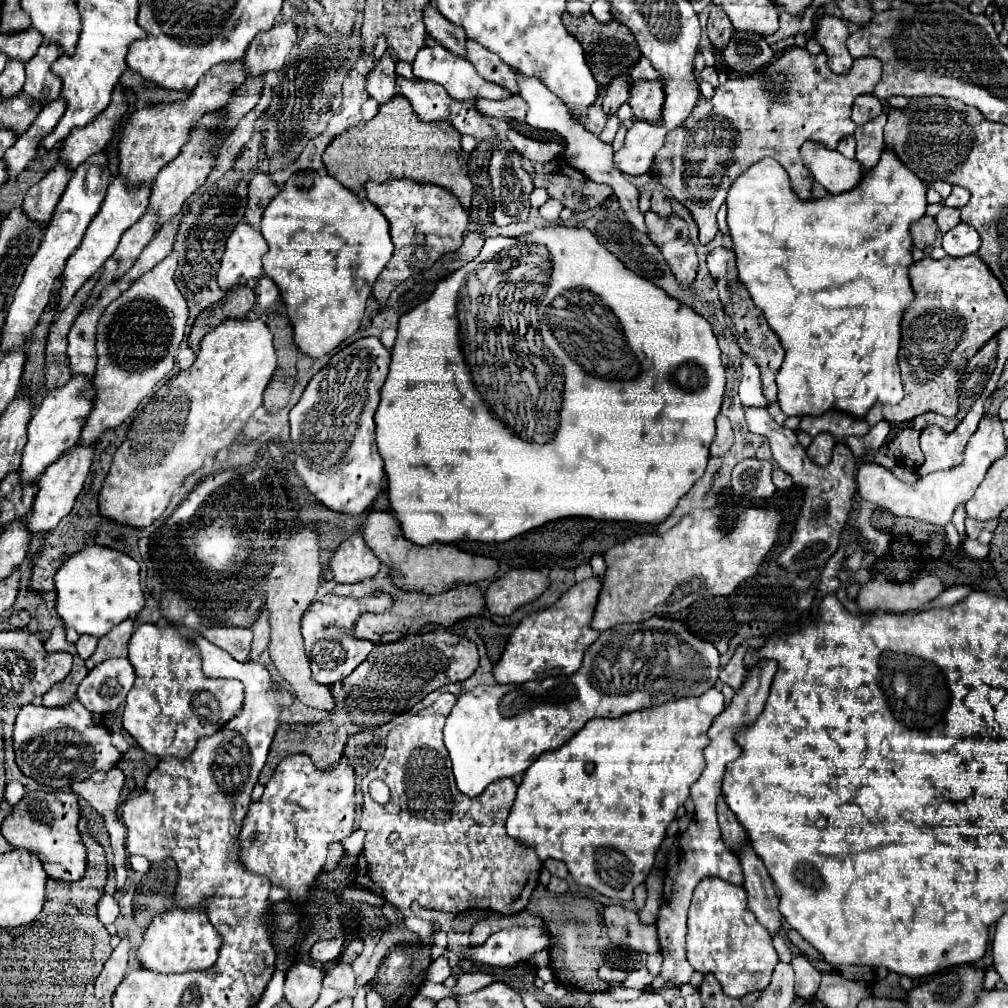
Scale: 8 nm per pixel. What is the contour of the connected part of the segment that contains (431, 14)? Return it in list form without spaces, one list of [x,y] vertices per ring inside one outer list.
[[[433,4],[425,8],[425,26],[427,26],[429,36],[435,42],[439,42],[443,48],[447,48],[451,54],[455,56],[467,54],[465,30],[449,24],[449,20],[445,20],[445,16],[441,16]]]

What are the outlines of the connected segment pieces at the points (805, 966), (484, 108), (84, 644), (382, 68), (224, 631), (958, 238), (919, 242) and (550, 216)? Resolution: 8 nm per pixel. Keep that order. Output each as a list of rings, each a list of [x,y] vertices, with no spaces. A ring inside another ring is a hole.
[[[805,956],[793,958],[791,964],[795,970],[795,996],[799,996],[799,998],[815,996],[815,992],[819,988],[821,972]]]
[[[509,96],[505,100],[477,100],[477,108],[485,118],[497,118],[497,120],[515,120],[525,122],[527,104],[521,96]]]
[[[85,634],[79,638],[79,642],[77,642],[75,646],[77,646],[77,652],[79,652],[79,656],[81,656],[83,660],[87,660],[87,658],[95,652],[95,642],[97,642],[95,638],[85,636]]]
[[[385,54],[377,66],[373,68],[373,72],[367,78],[367,92],[369,96],[373,96],[379,104],[389,102],[393,96],[397,96],[395,90],[395,62],[389,54]]]
[[[215,626],[215,628],[207,628],[203,636],[215,646],[229,652],[237,662],[245,662],[249,658],[249,648],[253,640],[253,632],[249,628]]]
[[[959,222],[953,230],[943,234],[943,248],[949,256],[955,256],[955,258],[969,256],[969,254],[975,254],[979,246],[981,246],[981,238],[975,228],[969,228],[969,224]]]
[[[921,216],[911,224],[909,232],[911,232],[913,244],[919,250],[927,250],[933,246],[933,240],[937,236],[937,224],[933,224],[933,216]]]
[[[549,198],[549,200],[539,208],[541,216],[543,216],[545,220],[549,220],[549,222],[557,222],[561,210],[563,210],[563,204],[561,204],[559,200],[553,200],[553,198]]]

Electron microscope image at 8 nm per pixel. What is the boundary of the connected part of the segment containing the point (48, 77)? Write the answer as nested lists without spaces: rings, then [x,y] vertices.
[[[43,40],[37,54],[25,64],[25,86],[23,94],[37,98],[41,104],[55,100],[61,92],[61,78],[51,72],[51,64],[59,56],[59,44],[53,40]]]

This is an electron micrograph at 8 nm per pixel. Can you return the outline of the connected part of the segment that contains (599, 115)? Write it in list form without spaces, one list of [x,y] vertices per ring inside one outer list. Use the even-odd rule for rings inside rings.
[[[599,88],[601,96],[597,98],[597,104],[593,108],[587,108],[587,122],[586,127],[592,133],[599,135],[605,127],[607,118],[603,114],[603,108],[601,108],[601,100],[605,97],[605,88]]]

